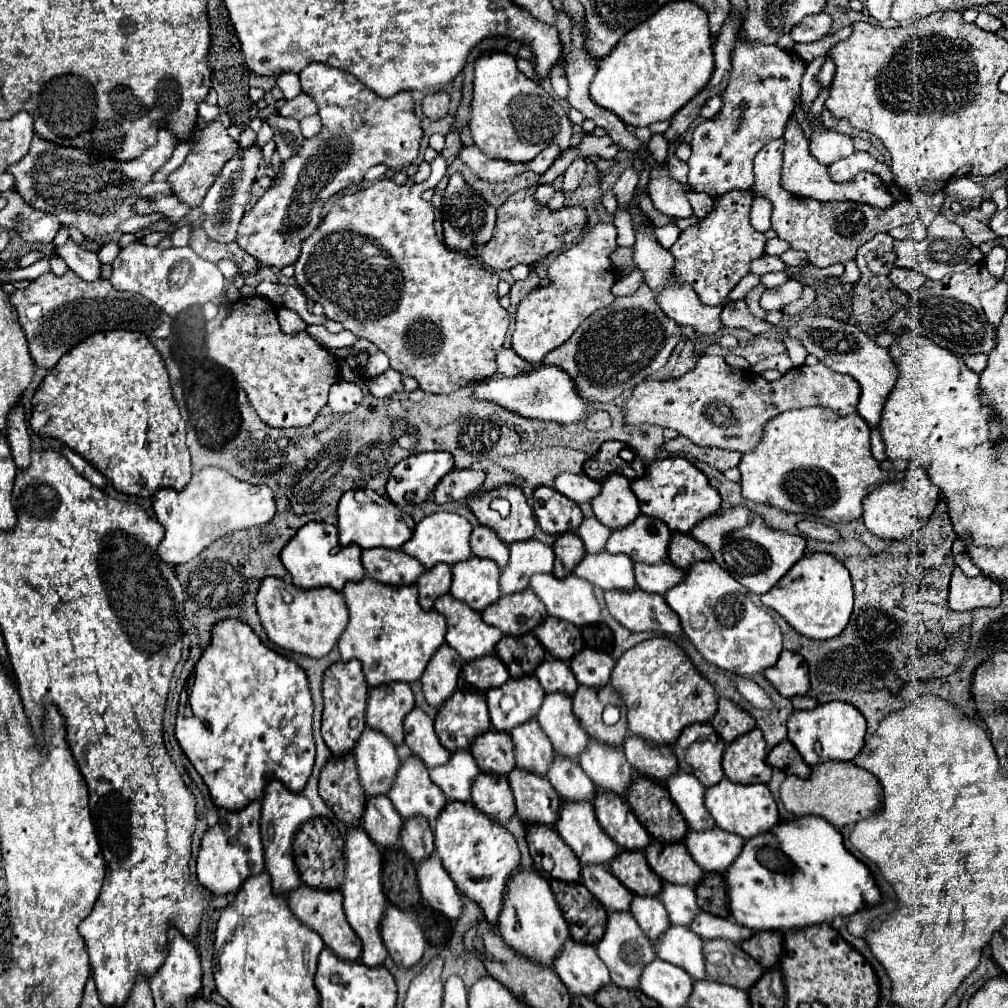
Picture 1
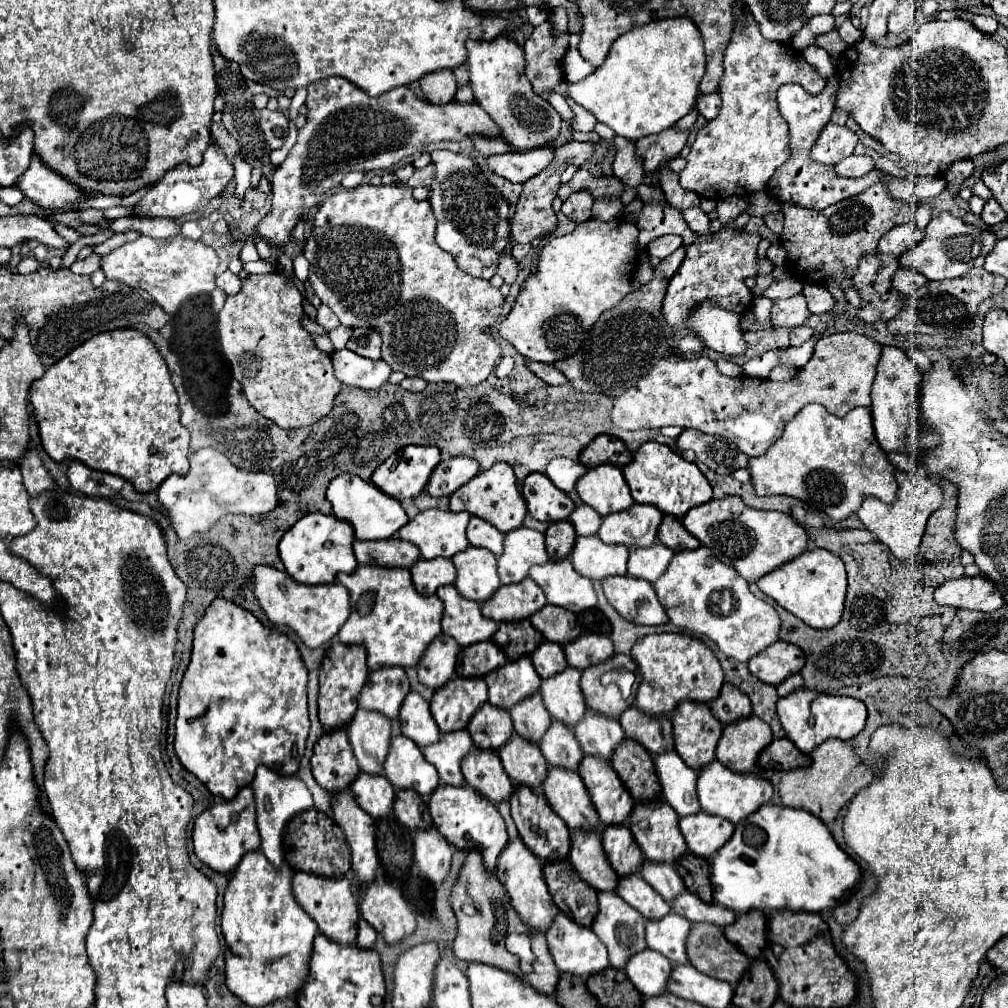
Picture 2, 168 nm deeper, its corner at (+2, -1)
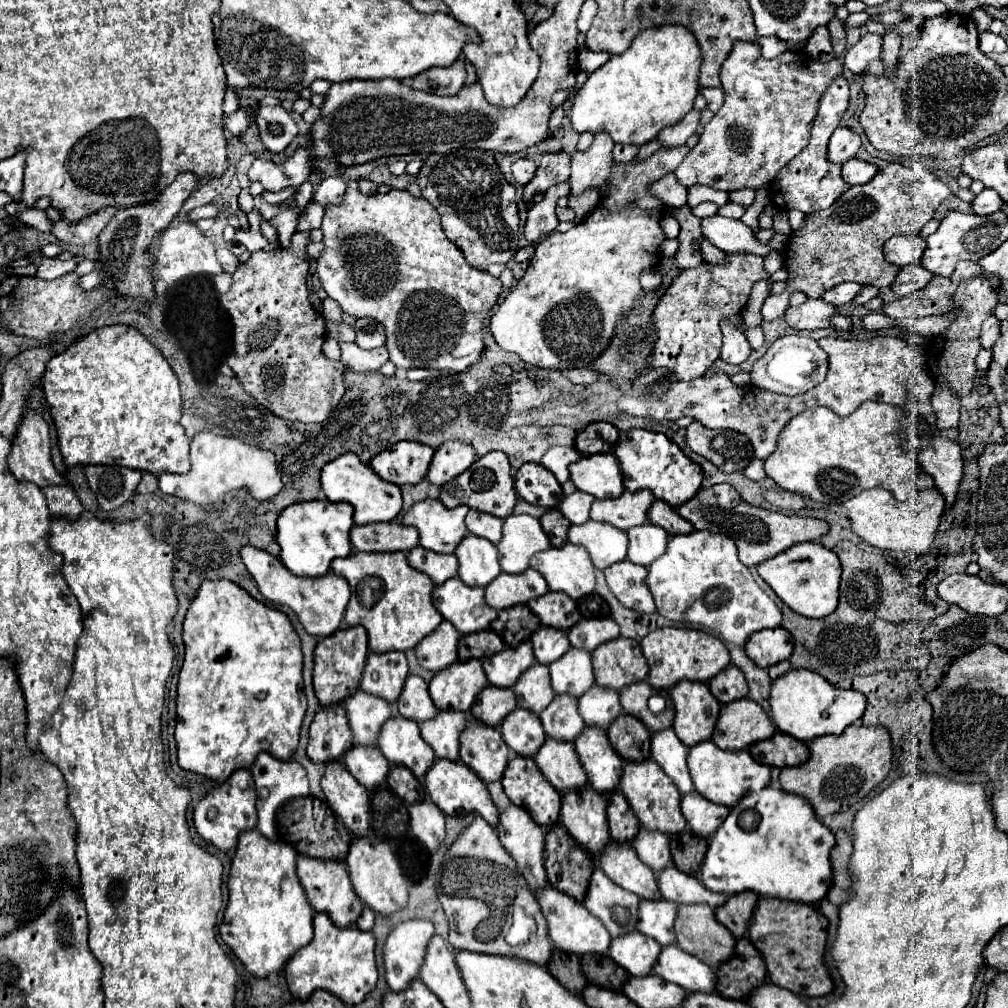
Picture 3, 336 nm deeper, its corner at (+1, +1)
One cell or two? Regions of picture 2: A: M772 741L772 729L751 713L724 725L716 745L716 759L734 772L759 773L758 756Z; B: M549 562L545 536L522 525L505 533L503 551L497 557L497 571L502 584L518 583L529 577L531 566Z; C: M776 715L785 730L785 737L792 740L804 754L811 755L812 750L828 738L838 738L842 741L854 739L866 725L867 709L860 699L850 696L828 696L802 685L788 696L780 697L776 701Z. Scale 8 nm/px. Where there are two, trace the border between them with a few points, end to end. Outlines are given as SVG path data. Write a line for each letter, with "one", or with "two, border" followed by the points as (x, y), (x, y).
A: one
B: one
C: one

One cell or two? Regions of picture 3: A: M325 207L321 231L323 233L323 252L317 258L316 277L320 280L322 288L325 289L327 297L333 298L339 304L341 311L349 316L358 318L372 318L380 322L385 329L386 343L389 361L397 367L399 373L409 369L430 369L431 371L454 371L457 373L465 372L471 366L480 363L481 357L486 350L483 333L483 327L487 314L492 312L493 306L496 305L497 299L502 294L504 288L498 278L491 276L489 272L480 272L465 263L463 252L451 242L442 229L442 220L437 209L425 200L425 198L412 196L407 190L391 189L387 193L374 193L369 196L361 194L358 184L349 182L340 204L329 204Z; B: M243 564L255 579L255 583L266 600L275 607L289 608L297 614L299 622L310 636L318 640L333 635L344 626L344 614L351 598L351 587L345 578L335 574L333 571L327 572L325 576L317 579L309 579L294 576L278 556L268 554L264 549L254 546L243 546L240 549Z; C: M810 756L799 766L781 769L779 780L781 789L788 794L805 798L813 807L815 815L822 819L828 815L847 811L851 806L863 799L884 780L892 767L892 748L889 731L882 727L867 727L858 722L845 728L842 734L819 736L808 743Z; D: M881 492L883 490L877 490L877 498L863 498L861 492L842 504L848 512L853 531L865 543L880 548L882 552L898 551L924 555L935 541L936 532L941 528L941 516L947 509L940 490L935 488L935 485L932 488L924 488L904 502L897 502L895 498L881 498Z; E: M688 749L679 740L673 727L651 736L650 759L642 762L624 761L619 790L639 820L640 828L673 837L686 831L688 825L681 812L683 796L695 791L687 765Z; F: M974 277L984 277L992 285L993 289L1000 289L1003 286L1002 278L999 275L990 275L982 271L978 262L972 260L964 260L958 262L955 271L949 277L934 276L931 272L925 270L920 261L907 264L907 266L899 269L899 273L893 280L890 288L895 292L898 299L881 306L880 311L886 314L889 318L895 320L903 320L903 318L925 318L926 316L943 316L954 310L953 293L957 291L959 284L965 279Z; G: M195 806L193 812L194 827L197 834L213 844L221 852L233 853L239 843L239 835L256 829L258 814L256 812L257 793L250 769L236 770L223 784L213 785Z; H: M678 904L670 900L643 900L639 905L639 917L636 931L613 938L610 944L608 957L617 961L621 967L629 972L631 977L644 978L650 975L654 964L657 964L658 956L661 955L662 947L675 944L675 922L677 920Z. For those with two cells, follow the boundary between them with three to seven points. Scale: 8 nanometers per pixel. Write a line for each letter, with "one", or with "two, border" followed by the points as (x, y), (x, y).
A: one
B: one
C: one
D: one
E: two, border (650, 759), (672, 781), (681, 797)
F: two, border (933, 275), (918, 290), (898, 297)
G: one
H: two, border (636, 931), (652, 937), (661, 947)

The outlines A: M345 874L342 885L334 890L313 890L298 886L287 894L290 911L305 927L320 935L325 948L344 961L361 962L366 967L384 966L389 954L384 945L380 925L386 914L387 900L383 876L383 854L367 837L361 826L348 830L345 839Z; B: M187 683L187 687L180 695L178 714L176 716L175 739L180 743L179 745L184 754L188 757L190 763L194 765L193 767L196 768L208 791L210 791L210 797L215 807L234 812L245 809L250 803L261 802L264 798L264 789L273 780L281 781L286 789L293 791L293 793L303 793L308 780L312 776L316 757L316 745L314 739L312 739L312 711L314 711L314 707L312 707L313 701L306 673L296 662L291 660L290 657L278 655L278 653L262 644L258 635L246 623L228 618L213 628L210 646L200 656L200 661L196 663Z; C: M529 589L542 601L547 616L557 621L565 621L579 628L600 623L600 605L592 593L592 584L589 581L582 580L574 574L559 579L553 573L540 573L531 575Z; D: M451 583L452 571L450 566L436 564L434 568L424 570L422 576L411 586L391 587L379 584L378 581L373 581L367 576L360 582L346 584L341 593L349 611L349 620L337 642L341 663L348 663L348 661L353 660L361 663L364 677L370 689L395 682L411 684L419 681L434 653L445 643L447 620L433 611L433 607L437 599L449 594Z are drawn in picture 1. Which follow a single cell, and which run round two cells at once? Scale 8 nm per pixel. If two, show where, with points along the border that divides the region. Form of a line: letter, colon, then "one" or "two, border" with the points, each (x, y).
A: two, border (339, 889), (347, 923), (361, 943), (361, 961)
B: one
C: one
D: two, border (416, 583), (419, 605), (424, 610), (432, 610)

